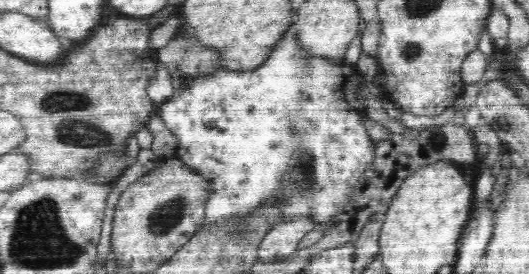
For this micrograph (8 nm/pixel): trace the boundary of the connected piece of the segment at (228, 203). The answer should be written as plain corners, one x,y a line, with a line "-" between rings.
290,26
290,31
282,37
280,44
278,44
276,49
273,50
272,56
270,56
268,60
262,62
257,69
250,71
230,71
225,69
220,73
213,73
212,76
201,77
200,80
186,82
186,86
181,86
181,90
179,92
173,91
172,96
161,103
161,108
158,110
158,118
162,119
168,129
171,130
172,134
175,134
179,140
175,156
177,156
185,166
192,167
194,171
200,172
200,174
206,175
210,180
212,180
212,185
209,186
209,200
205,208
205,222
202,224
202,228
210,226
211,224
218,224
221,220
230,220
232,216
242,216
245,212
254,211
260,203
270,203
272,198
284,198
285,202
290,203
284,206
285,214
284,217
281,218
281,222
278,222
278,224
286,224
286,222
290,222
290,220
298,220
298,218
302,218
302,216
310,216
317,223
317,229
320,230
322,226
332,218
332,216
339,214
340,207
342,207
344,203
348,202
348,197
351,192
355,190
355,184
358,183
359,176
362,175
368,167
370,167
371,160
374,158
374,154
372,154
373,141
368,136
368,133
366,133
366,128
364,127
364,121
366,120
365,106
358,96
360,83
362,83
362,75
360,74
360,71
356,66
345,63
345,60
342,60
341,64
338,65
331,64
330,61
326,60
307,60
307,57
303,54
303,49
299,48
297,45
293,26

